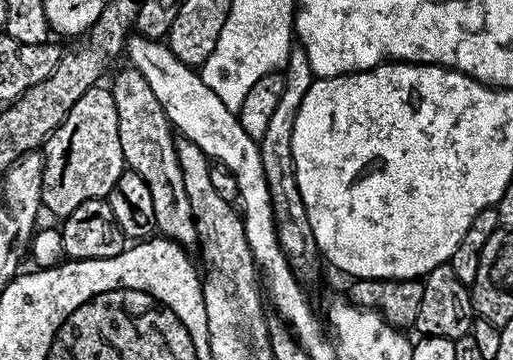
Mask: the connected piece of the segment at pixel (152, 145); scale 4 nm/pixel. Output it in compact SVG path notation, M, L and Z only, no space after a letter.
M124 68L110 82L110 89L114 96L114 108L118 108L118 140L122 140L124 164L132 174L141 177L149 188L156 230L171 242L178 242L185 248L195 247L194 212L190 212L190 200L186 196L186 184L182 181L182 168L178 164L176 138L166 112L162 112L162 104L158 104L142 72L131 68Z

